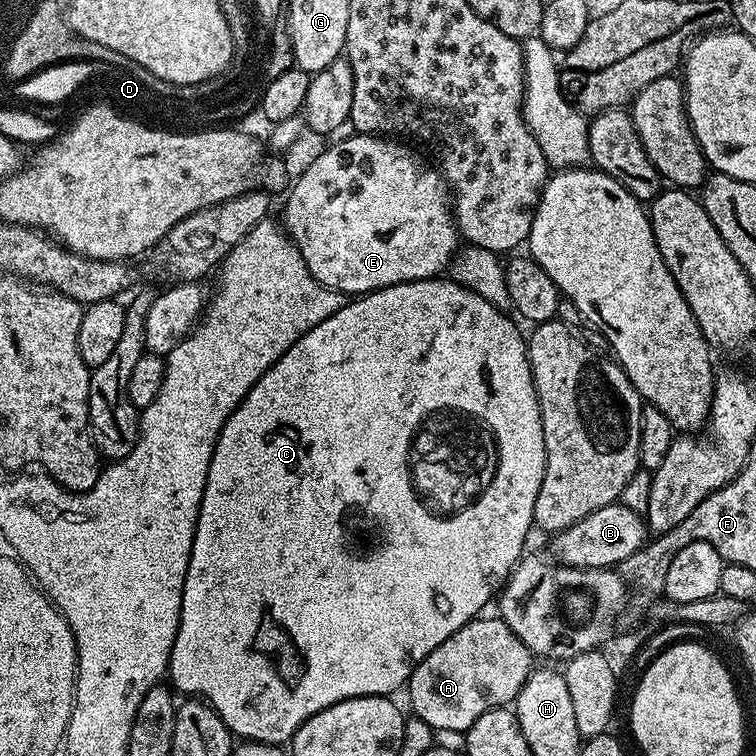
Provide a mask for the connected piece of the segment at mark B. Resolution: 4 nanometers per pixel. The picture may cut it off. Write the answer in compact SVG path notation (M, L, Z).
M624 502L610 506L602 506L602 510L594 510L594 514L586 514L574 526L555 533L551 537L552 548L556 551L555 559L561 564L569 564L571 568L611 568L615 569L630 554L634 554L646 543L646 520Z

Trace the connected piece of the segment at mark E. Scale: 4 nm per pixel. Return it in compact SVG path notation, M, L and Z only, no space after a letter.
M353 134L344 140L329 143L329 148L325 152L320 152L304 169L300 172L300 177L291 181L287 189L286 197L288 201L284 204L284 217L282 223L284 231L298 246L310 274L322 282L322 286L332 288L336 292L345 294L363 294L366 292L377 292L380 288L388 288L391 284L405 284L411 280L431 280L439 277L440 272L449 267L453 256L458 251L458 233L454 219L454 208L450 203L449 193L443 176L431 163L427 164L416 152L411 152L407 148L407 143L396 138L385 138L382 136L366 136L363 134Z

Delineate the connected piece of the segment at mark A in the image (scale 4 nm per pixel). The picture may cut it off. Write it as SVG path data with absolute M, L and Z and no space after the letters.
M477 618L470 621L466 626L462 626L454 634L450 634L450 638L446 638L446 642L442 642L442 646L438 646L427 656L423 662L412 672L412 677L408 679L406 685L406 693L408 692L408 700L412 703L415 719L426 722L437 733L440 732L460 732L467 733L470 726L474 726L474 722L478 722L478 718L482 718L482 714L486 714L495 708L502 708L511 705L515 701L516 696L522 690L522 686L526 682L526 678L534 670L534 657L532 651L525 646L522 638L518 638L518 634L514 634L514 630L510 630L510 626L506 626L506 622L499 618L493 620L484 620L485 618Z

